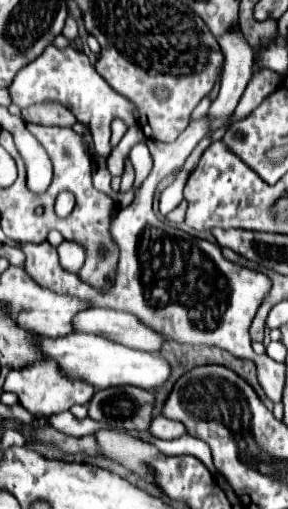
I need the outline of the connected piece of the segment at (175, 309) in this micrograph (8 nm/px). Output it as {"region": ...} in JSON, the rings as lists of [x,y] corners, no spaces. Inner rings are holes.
{"region":[[[203,117],[201,121],[189,123],[189,127],[173,143],[161,143],[161,141],[153,141],[153,139],[145,141],[153,155],[155,165],[153,165],[149,177],[135,189],[135,197],[133,197],[131,205],[119,209],[119,213],[111,225],[113,239],[117,241],[119,251],[121,251],[115,285],[109,289],[109,293],[99,293],[93,289],[93,295],[71,295],[71,297],[81,297],[83,301],[93,301],[93,307],[109,307],[109,309],[131,313],[139,321],[145,321],[145,325],[151,325],[151,329],[157,329],[157,333],[165,335],[167,341],[177,341],[181,345],[219,347],[223,351],[229,351],[235,357],[251,359],[255,353],[251,349],[249,327],[251,327],[251,321],[253,321],[259,305],[263,303],[263,299],[267,297],[267,293],[271,289],[269,277],[261,271],[253,271],[253,269],[227,261],[221,255],[219,245],[215,245],[207,239],[193,237],[173,225],[163,223],[153,211],[153,193],[155,193],[157,183],[165,175],[179,171],[183,167],[189,153],[195,149],[195,145],[207,133],[207,127],[209,127],[209,119]]]}

